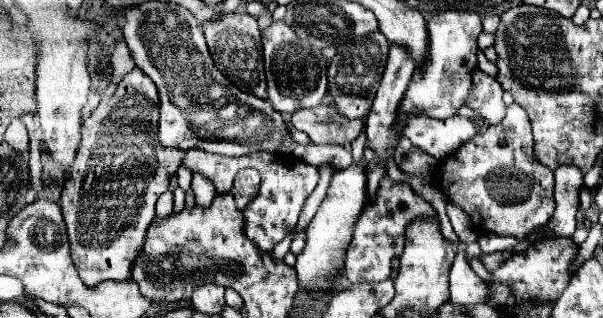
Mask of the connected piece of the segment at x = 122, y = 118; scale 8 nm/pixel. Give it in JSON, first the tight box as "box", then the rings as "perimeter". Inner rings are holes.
{"box":[61,68,183,286],"perimeter":[[[139,68],[131,70],[115,88],[115,92],[99,102],[99,106],[89,114],[89,118],[83,120],[83,140],[75,156],[75,164],[71,170],[69,180],[65,182],[65,188],[61,192],[61,208],[63,218],[69,232],[69,244],[71,244],[71,256],[79,270],[79,276],[85,286],[97,286],[105,280],[123,282],[131,274],[131,266],[135,254],[139,254],[145,232],[155,216],[155,204],[157,198],[169,188],[169,178],[179,170],[179,164],[183,162],[181,148],[163,148],[155,136],[155,128],[159,126],[159,92],[145,76],[139,72]],[[99,178],[105,178],[111,182],[111,190],[99,190]]]}

